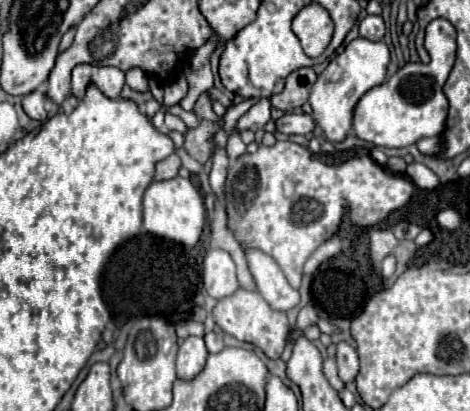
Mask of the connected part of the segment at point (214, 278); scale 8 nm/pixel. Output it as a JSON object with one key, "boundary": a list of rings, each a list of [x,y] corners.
{"boundary":[[[212,248],[206,258],[204,258],[204,272],[202,272],[202,282],[206,292],[220,300],[224,296],[230,296],[238,288],[238,278],[236,278],[236,264],[232,256],[226,250]]]}

